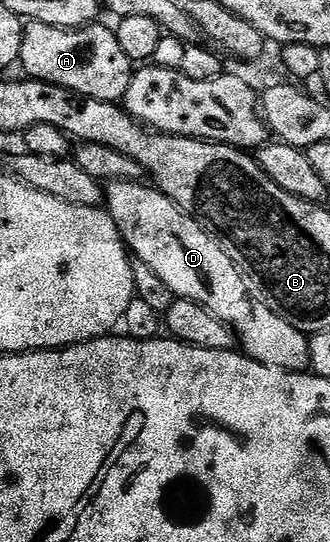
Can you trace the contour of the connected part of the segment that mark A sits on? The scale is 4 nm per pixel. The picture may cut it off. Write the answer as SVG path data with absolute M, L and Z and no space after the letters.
M27 22L19 62L28 79L48 82L82 94L84 98L118 103L131 84L133 64L109 25L92 24L79 30L62 30L49 24Z

